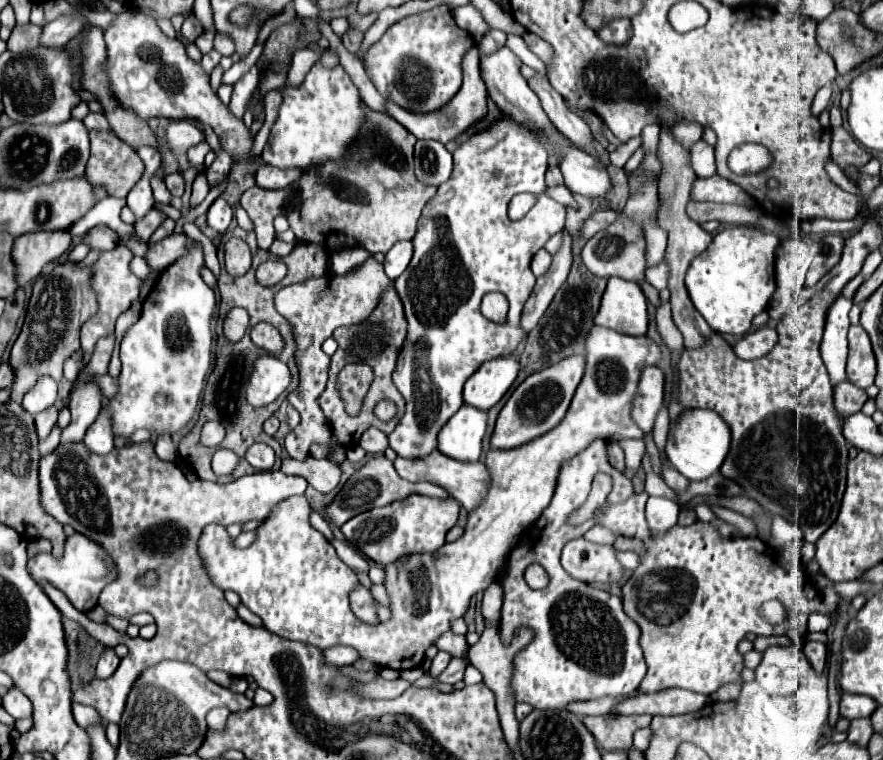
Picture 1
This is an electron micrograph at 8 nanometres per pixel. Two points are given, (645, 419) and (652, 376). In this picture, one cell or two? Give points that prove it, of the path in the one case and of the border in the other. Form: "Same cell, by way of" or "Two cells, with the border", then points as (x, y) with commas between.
Same cell, by way of (657, 398)

